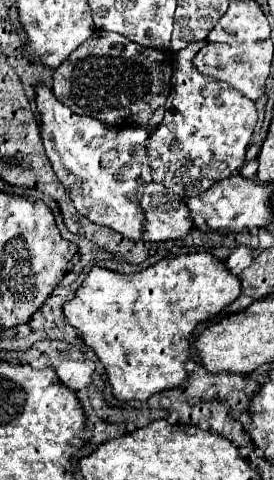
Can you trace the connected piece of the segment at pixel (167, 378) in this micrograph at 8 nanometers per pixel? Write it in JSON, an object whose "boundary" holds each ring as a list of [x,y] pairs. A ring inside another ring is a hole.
{"boundary":[[[192,253],[169,257],[146,267],[144,271],[122,275],[104,267],[92,267],[76,289],[76,295],[64,303],[68,323],[78,329],[82,341],[96,353],[108,371],[112,393],[118,401],[146,401],[154,393],[178,387],[188,373],[182,369],[190,359],[190,337],[198,323],[212,319],[240,295],[240,279],[210,253]]]}

